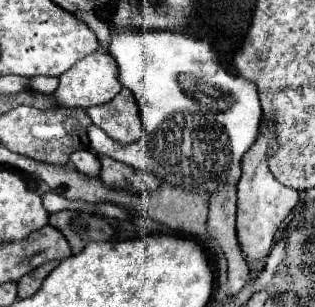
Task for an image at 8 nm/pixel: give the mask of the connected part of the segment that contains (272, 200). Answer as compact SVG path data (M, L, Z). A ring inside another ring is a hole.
M263 121L257 143L251 147L249 155L245 155L245 159L243 159L243 177L237 185L237 237L239 237L239 247L247 259L247 265L253 275L263 267L265 259L269 257L273 237L275 237L277 229L281 227L283 219L299 203L299 193L295 189L281 185L271 175L271 171L267 167L269 151L273 151L273 143L269 143L269 135L265 135L265 121Z

